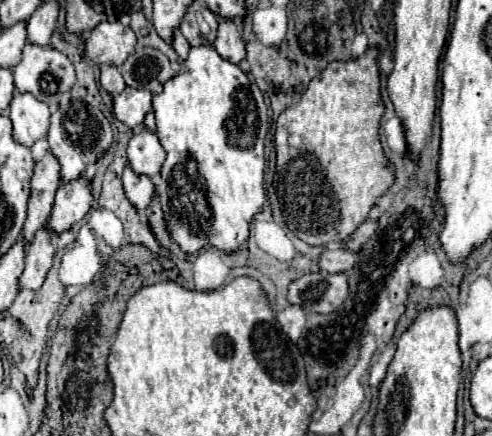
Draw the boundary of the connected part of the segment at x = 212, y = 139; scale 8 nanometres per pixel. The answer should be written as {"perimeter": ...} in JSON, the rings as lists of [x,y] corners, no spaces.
{"perimeter":[[[198,46],[198,48],[190,48],[188,60],[182,62],[180,66],[182,70],[168,80],[168,84],[164,84],[162,94],[154,96],[154,114],[156,114],[156,124],[158,124],[158,138],[162,148],[166,150],[168,158],[162,166],[162,180],[156,188],[162,210],[164,210],[164,220],[168,224],[170,230],[170,238],[180,246],[180,250],[188,256],[200,252],[204,246],[214,246],[226,254],[236,254],[242,244],[246,244],[248,236],[250,236],[250,222],[256,214],[260,214],[264,210],[264,202],[266,202],[266,192],[264,192],[264,168],[266,168],[266,158],[264,158],[264,140],[266,140],[266,132],[268,132],[268,108],[264,104],[262,92],[258,90],[256,82],[246,76],[238,66],[234,66],[232,62],[224,60],[212,46]]]}

